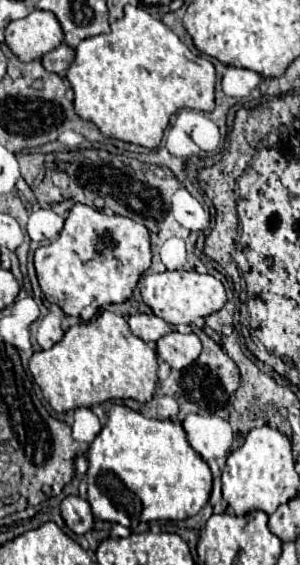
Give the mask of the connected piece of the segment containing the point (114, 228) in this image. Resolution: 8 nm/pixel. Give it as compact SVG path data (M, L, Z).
M74 204L56 242L34 252L38 284L48 302L84 322L106 304L126 302L142 272L150 268L150 232L124 216L108 216L92 206Z

